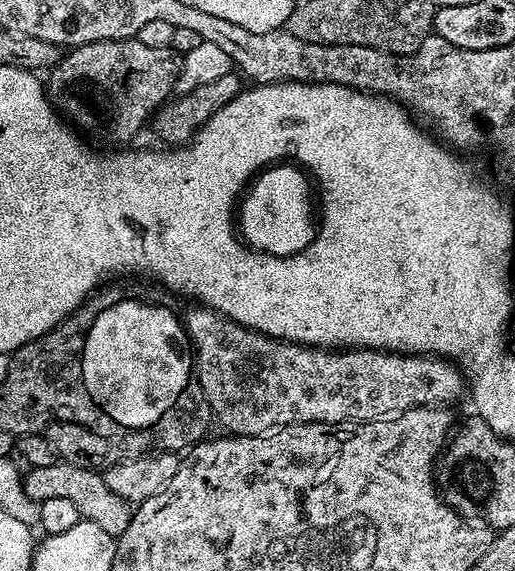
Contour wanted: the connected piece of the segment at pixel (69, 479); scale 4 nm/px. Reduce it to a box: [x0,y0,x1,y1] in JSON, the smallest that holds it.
[23,462,131,537]

